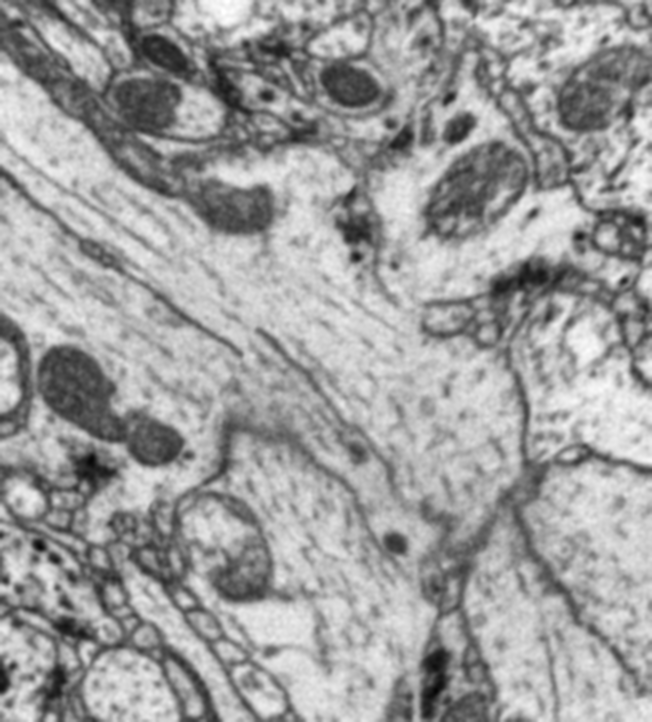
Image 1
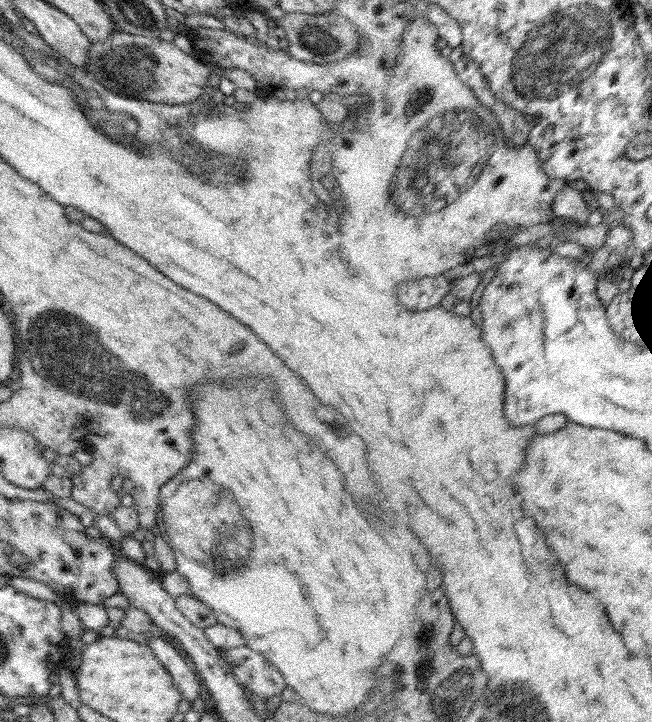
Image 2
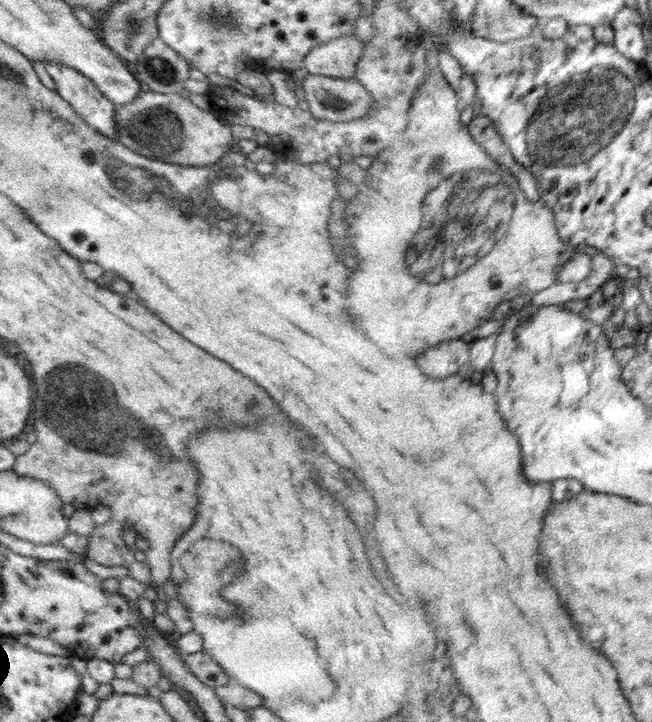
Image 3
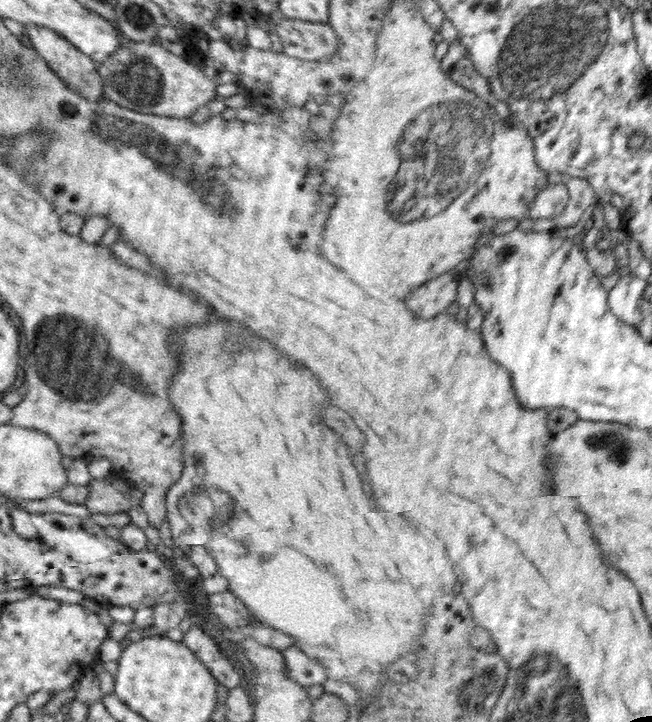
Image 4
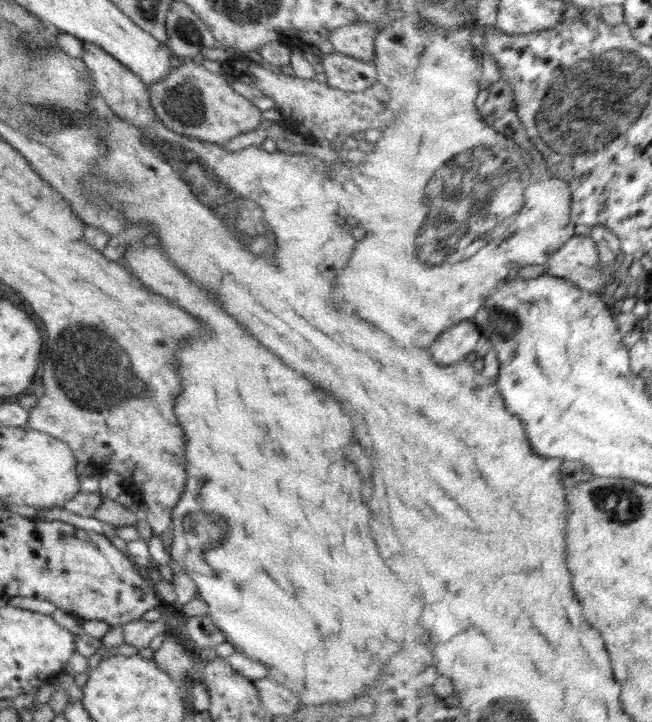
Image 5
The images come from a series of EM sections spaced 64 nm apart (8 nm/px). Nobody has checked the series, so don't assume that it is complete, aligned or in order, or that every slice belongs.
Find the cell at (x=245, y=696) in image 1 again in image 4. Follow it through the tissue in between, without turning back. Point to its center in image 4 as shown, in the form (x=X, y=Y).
(x=308, y=671)

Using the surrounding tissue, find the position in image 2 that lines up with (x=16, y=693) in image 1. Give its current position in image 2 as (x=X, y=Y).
(x=22, y=663)

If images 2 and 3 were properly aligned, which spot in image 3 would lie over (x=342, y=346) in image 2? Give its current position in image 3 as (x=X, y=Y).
(x=356, y=408)

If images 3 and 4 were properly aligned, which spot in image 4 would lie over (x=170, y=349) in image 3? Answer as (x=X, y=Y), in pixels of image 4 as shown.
(x=156, y=297)

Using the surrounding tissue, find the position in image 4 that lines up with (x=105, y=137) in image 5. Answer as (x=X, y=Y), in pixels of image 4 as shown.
(x=68, y=125)

